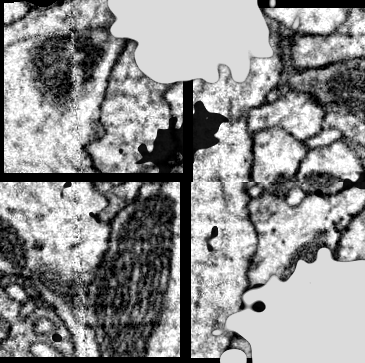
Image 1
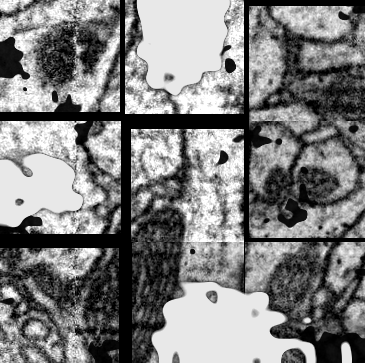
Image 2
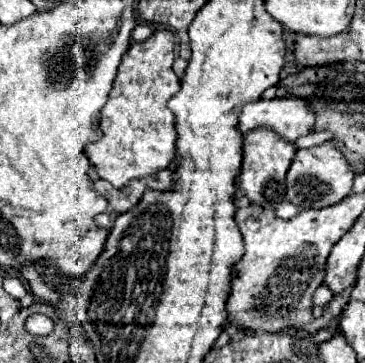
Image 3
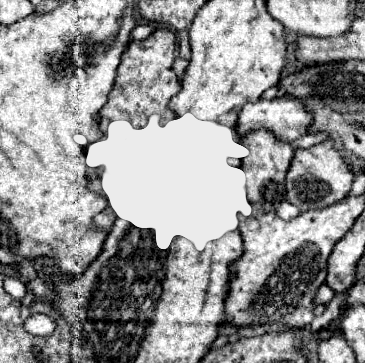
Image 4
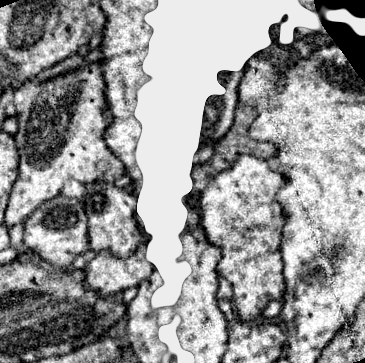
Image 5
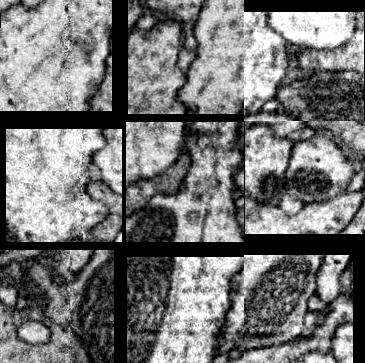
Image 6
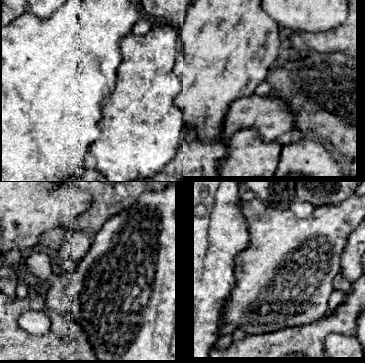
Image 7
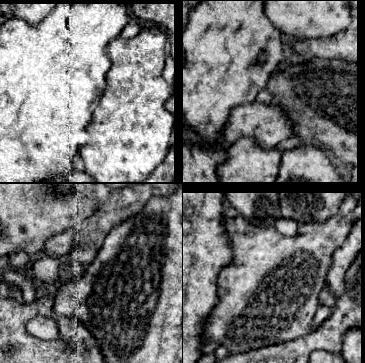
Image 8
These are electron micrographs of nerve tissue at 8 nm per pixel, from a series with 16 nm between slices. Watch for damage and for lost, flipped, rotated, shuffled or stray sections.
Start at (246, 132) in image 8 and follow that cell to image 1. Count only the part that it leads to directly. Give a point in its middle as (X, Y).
(299, 115)

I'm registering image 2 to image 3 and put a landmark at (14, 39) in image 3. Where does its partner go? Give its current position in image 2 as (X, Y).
(12, 29)

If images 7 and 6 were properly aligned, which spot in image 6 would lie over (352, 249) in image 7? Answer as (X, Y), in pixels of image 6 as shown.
(328, 268)

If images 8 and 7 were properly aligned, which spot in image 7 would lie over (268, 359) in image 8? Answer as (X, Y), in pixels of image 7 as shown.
(284, 342)

